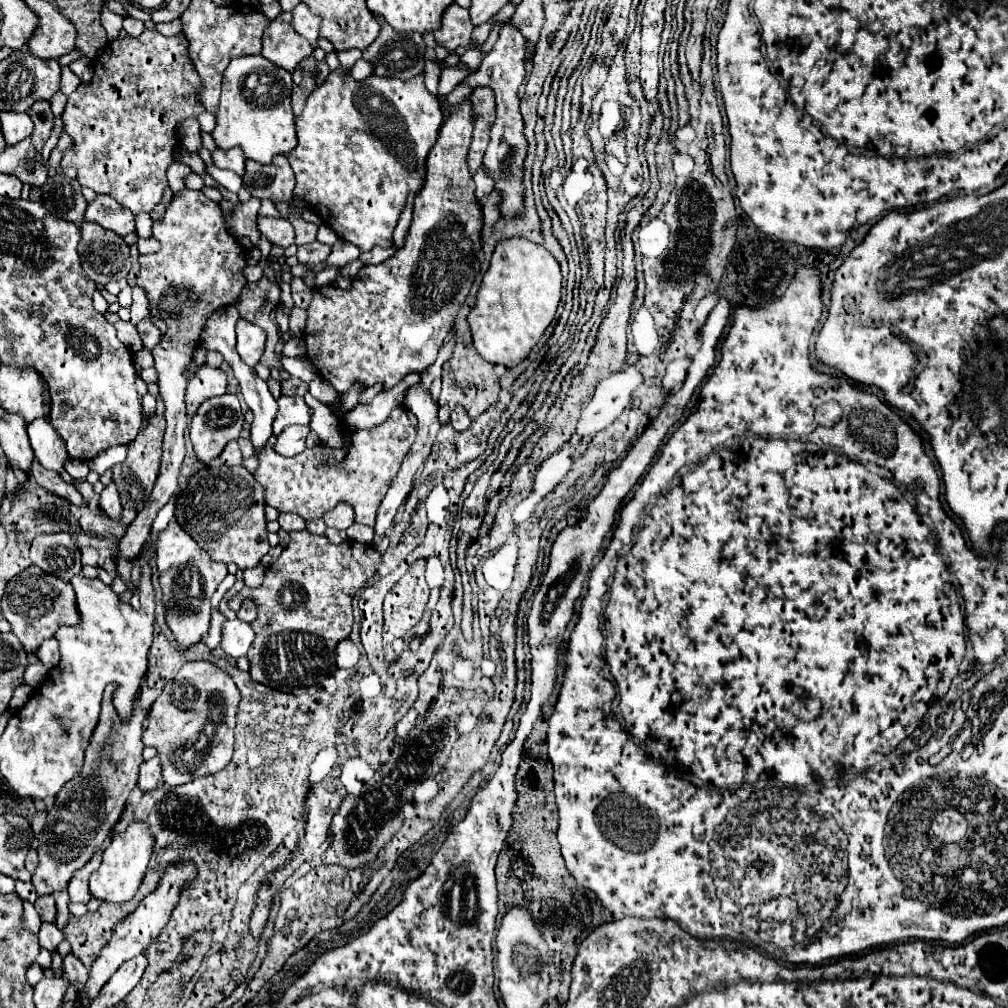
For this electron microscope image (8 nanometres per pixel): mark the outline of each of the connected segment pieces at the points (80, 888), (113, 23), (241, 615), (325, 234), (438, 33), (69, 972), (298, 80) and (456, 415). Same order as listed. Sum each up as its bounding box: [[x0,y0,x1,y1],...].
[[67,850,101,904],[101,8,123,40],[237,598,257,622],[317,224,337,246],[433,4,473,52],[63,952,89,990],[291,56,329,116],[451,408,471,432]]

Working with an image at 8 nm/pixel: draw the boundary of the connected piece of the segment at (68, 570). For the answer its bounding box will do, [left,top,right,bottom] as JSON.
[31,532,83,582]

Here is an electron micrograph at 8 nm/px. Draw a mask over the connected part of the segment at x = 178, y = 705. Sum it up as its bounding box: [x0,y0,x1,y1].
[145,662,241,786]

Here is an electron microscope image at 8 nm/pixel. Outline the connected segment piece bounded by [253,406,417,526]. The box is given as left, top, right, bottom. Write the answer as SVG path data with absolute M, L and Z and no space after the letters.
M405 406L391 412L389 420L373 430L345 430L345 446L333 450L319 444L315 450L305 450L286 458L271 456L271 440L261 450L259 468L253 472L257 482L265 488L265 504L279 512L295 512L305 520L323 518L339 502L349 502L355 508L355 522L373 526L379 504L397 474L401 460L409 452L417 430L407 418Z

